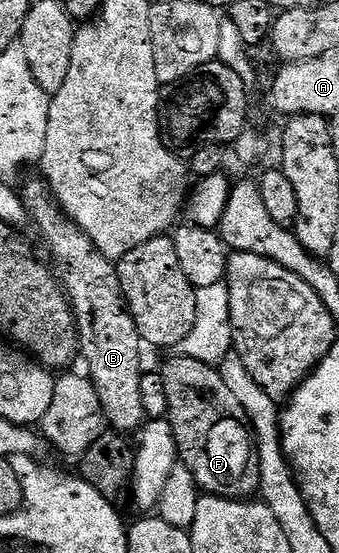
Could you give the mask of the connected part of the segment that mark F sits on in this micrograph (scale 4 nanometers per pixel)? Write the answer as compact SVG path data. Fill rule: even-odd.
M179 357L175 363L169 364L163 378L165 380L165 392L167 393L167 405L169 414L167 416L175 445L177 446L177 458L180 466L189 470L195 477L198 488L206 495L217 495L220 499L230 499L236 501L249 501L258 494L261 486L261 470L259 469L259 457L255 450L255 443L252 438L240 439L233 435L229 427L249 427L249 418L235 401L235 393L223 385L223 377L217 367L208 367L205 363Z

